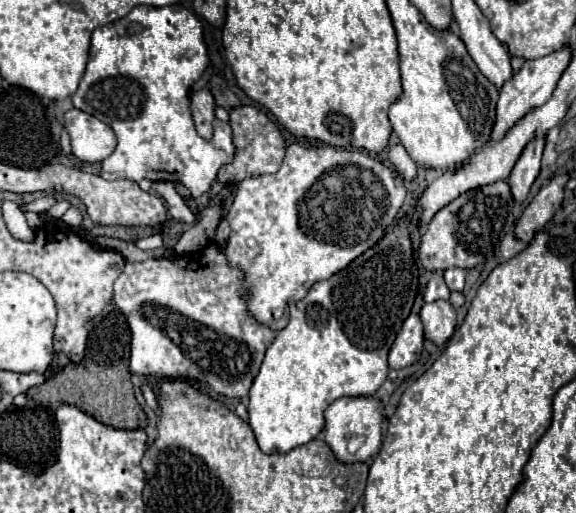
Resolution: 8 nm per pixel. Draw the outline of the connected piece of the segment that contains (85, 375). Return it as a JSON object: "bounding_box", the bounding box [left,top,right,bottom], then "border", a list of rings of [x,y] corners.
{"bounding_box":[26,313,142,429],"border":[[[108,313],[108,315],[94,319],[88,335],[92,335],[92,337],[88,339],[86,355],[96,355],[96,357],[86,357],[84,363],[68,363],[54,377],[50,377],[42,385],[26,391],[26,397],[34,399],[38,405],[44,405],[50,409],[56,409],[60,403],[74,405],[74,407],[82,409],[84,413],[88,413],[90,417],[98,419],[100,423],[116,427],[116,429],[138,429],[142,407],[138,405],[132,383],[130,383],[128,327],[124,325],[124,321],[118,313]]]}

